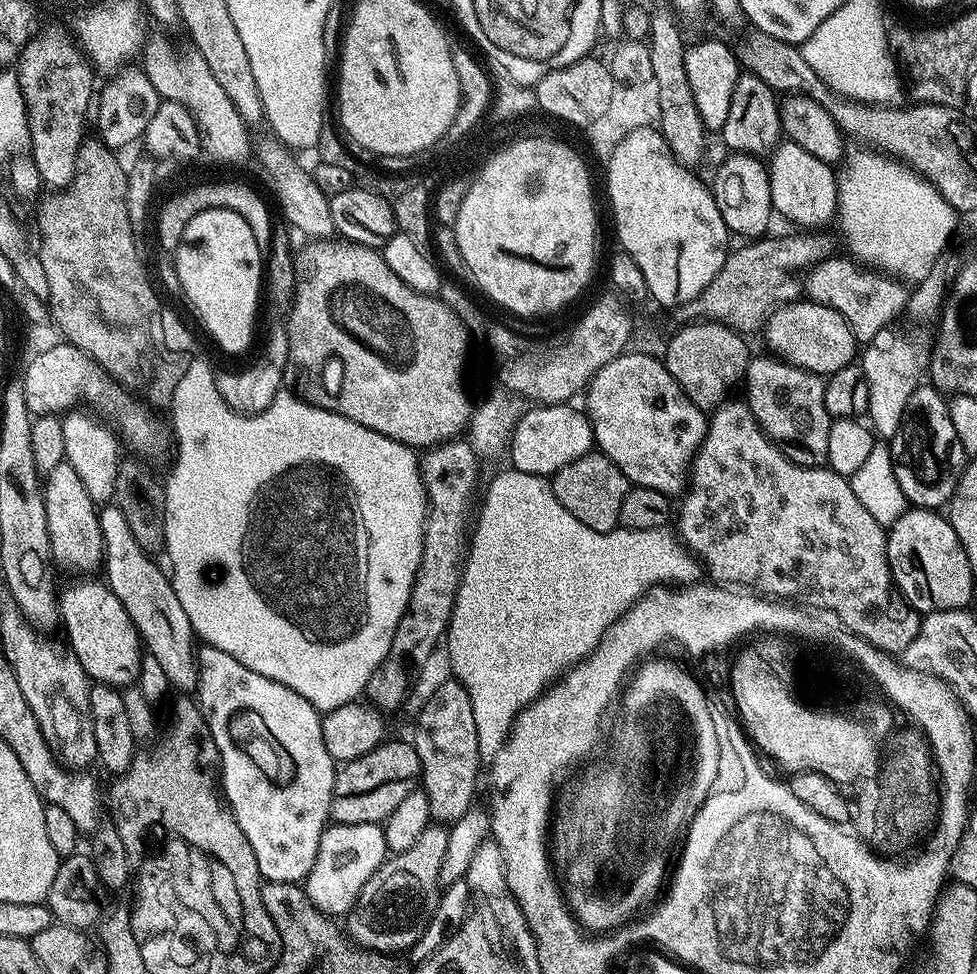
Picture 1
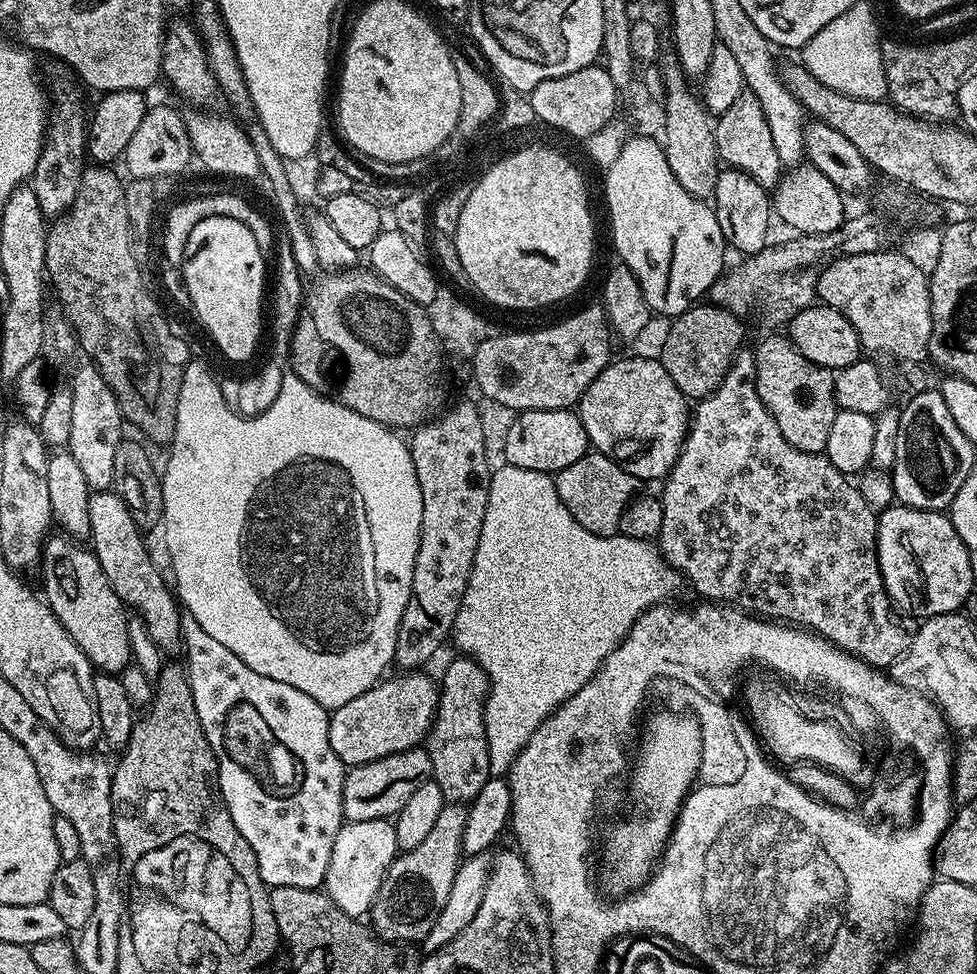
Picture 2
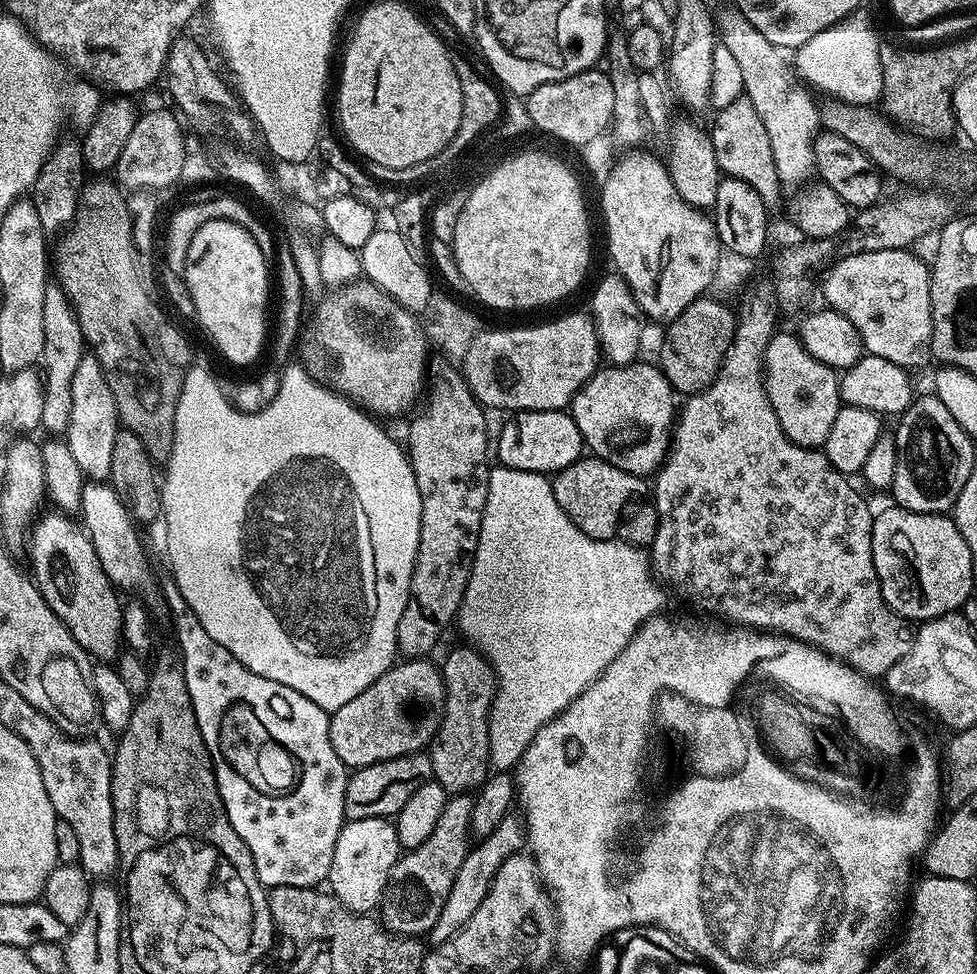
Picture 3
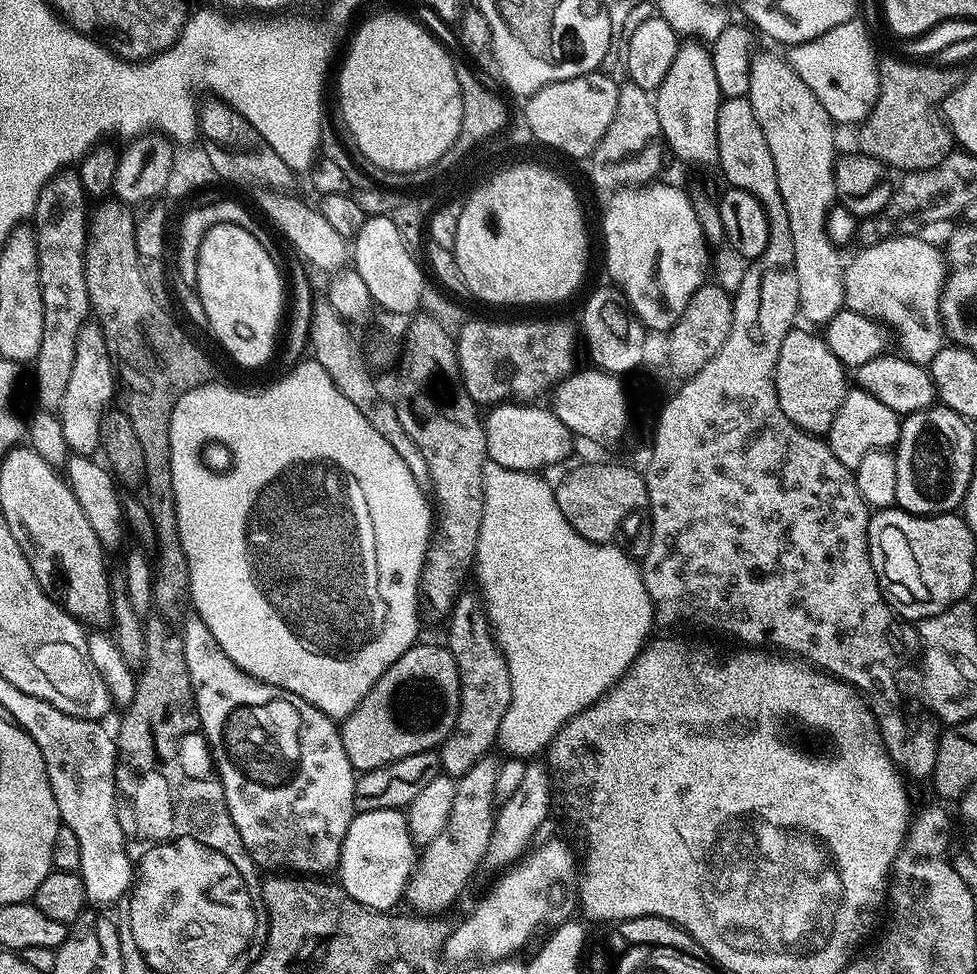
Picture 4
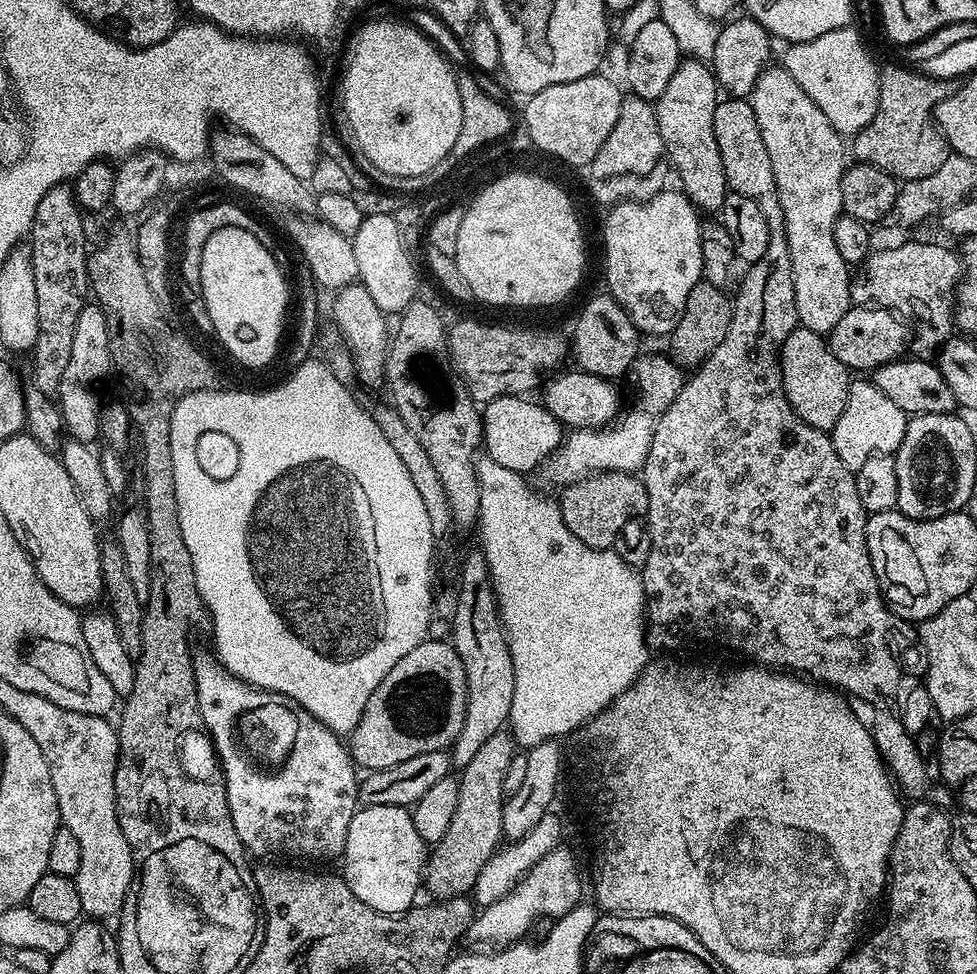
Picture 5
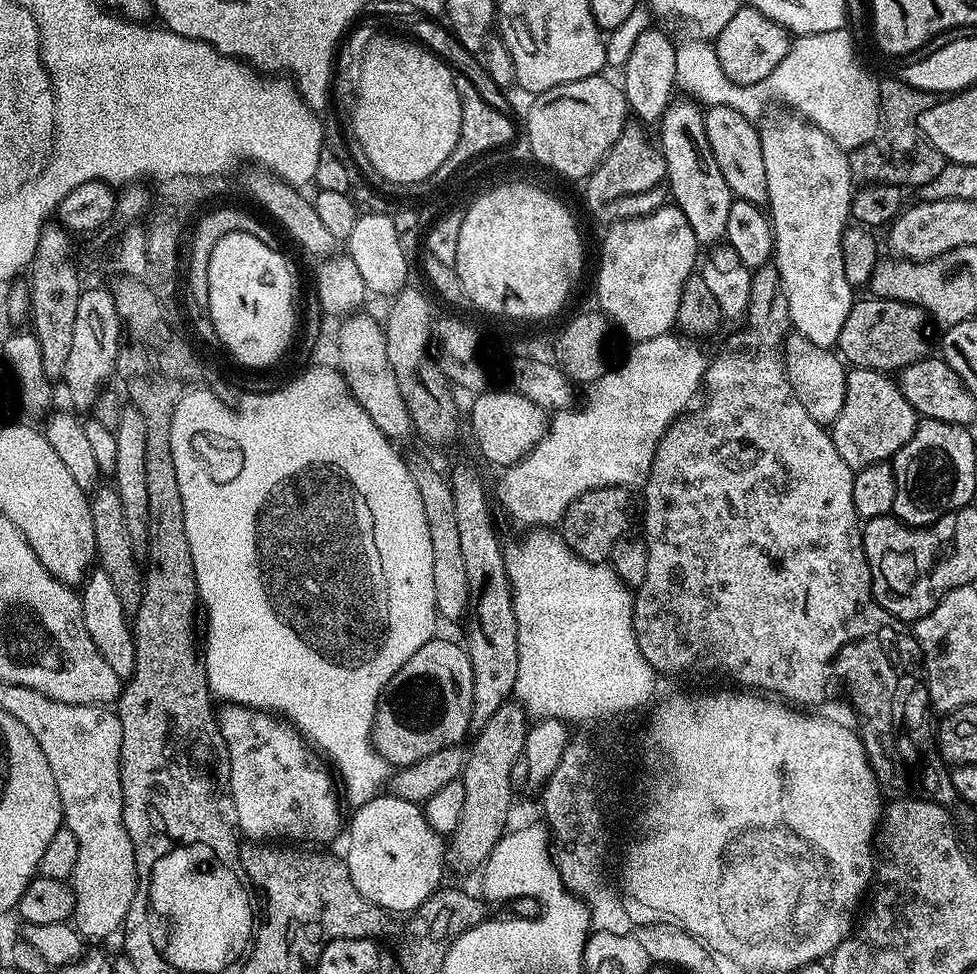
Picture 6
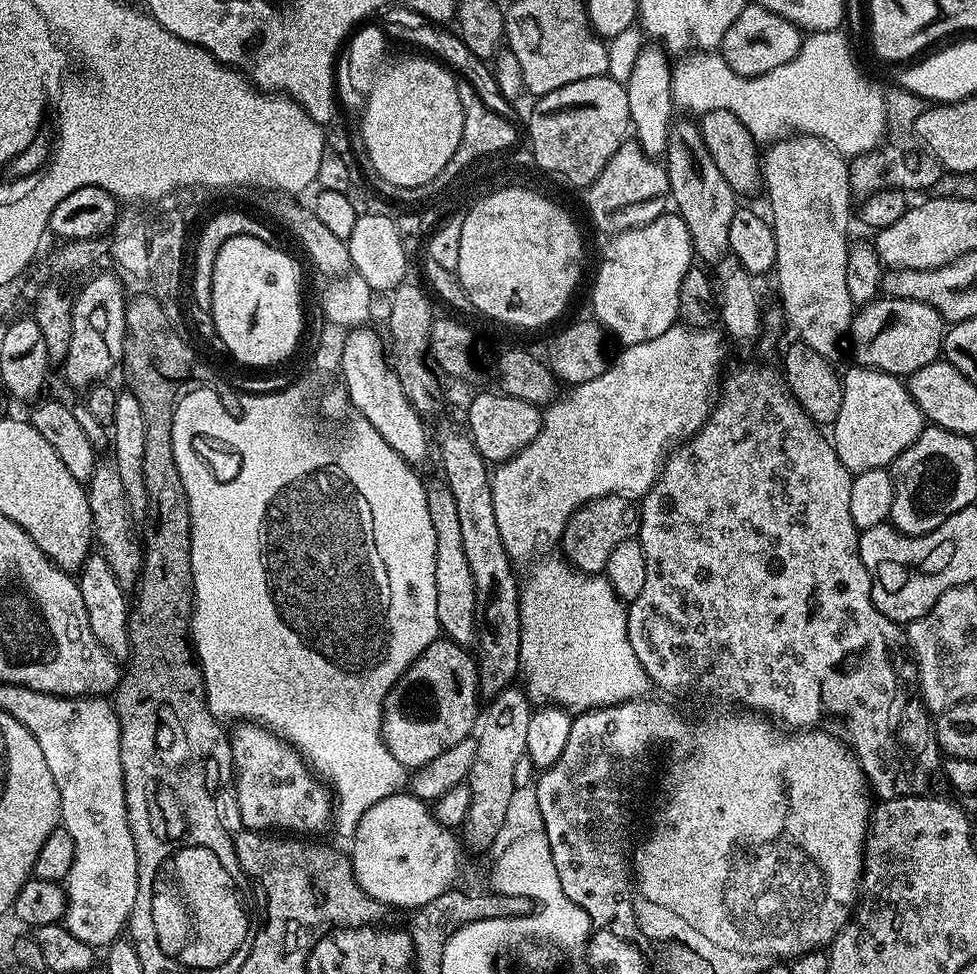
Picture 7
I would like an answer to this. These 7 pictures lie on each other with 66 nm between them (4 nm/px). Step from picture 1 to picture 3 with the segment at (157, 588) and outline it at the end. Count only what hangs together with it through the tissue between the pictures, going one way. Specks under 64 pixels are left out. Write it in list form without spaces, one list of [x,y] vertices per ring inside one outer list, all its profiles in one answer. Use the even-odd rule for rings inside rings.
[[[85,483],[80,495],[78,516],[90,542],[94,542],[94,554],[98,554],[98,562],[102,562],[102,570],[106,570],[113,586],[123,590],[128,580],[143,578],[144,571],[148,568],[148,560],[144,557],[144,544],[136,533],[137,521],[132,519],[132,514],[125,506],[124,499],[113,490],[111,483]]]

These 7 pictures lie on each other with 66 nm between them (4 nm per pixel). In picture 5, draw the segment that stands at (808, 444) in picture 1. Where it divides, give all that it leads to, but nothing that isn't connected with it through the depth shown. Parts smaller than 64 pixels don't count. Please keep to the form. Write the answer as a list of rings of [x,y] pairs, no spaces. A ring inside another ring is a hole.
[[[796,327],[780,347],[780,377],[784,383],[784,397],[790,402],[794,414],[798,414],[802,422],[831,433],[838,418],[842,418],[842,410],[846,410],[850,369],[838,362],[829,341],[814,330]]]

